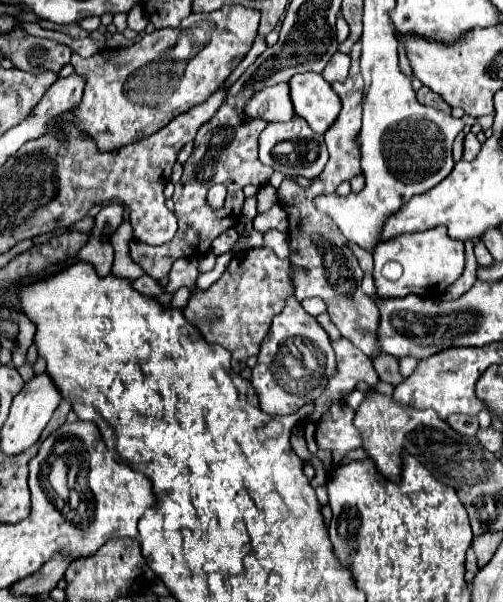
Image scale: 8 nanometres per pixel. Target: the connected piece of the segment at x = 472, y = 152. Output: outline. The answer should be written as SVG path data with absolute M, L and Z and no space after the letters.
M468 133L466 139L464 139L464 155L462 155L462 159L464 159L464 161L472 161L478 151L480 151L480 141L478 141L478 137L476 137L474 133Z

